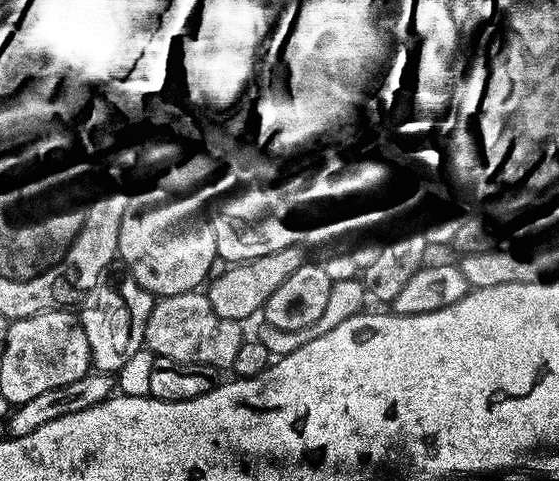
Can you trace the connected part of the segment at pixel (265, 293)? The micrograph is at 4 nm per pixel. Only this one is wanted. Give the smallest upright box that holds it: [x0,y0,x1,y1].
[207,244,307,323]

